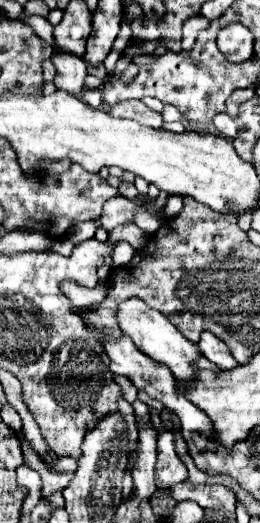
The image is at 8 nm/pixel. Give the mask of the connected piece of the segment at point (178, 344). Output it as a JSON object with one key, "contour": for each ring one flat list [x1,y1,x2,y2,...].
{"contour":[[128,298,128,300,124,300,118,306,116,320,118,320,120,330,132,338,132,342,140,348,140,352,144,352,146,356,152,356,152,360,156,360,156,362,166,364,172,370,172,374,174,374,174,378,178,382,184,380,184,384,188,384,188,380,192,380,192,376,198,372,198,368,192,364,192,362,198,360,198,346,192,344,190,340,186,340,170,324,170,320,164,314,160,314,154,308,146,306,140,298]]}

